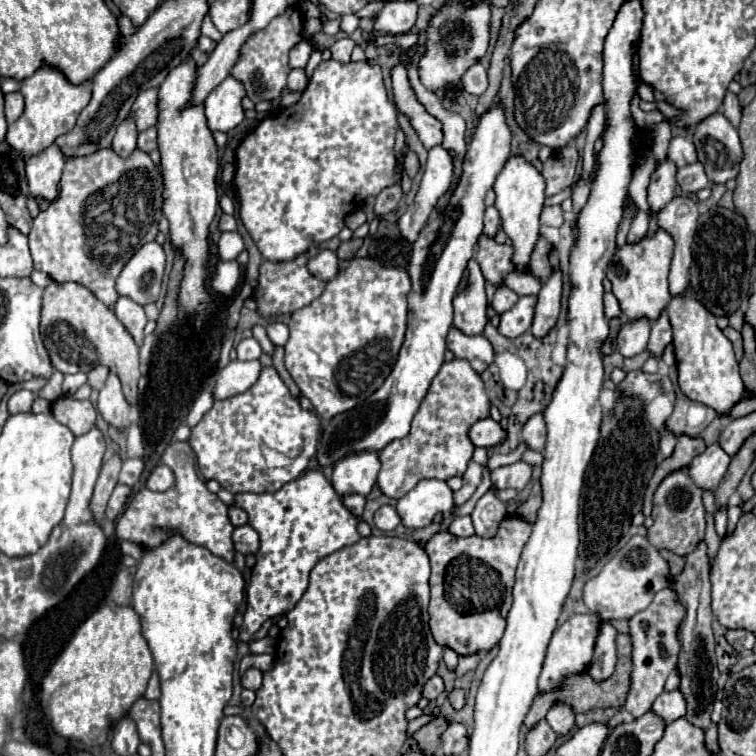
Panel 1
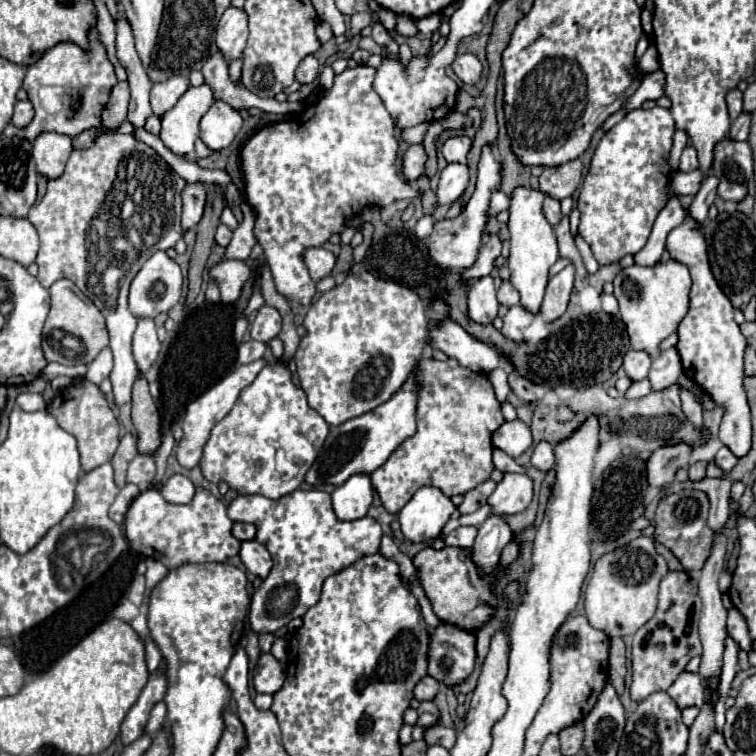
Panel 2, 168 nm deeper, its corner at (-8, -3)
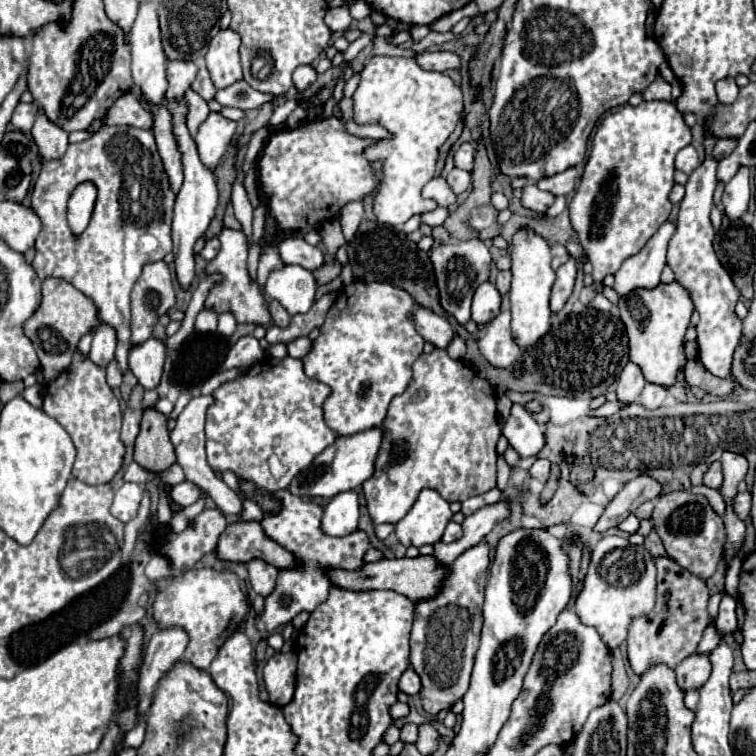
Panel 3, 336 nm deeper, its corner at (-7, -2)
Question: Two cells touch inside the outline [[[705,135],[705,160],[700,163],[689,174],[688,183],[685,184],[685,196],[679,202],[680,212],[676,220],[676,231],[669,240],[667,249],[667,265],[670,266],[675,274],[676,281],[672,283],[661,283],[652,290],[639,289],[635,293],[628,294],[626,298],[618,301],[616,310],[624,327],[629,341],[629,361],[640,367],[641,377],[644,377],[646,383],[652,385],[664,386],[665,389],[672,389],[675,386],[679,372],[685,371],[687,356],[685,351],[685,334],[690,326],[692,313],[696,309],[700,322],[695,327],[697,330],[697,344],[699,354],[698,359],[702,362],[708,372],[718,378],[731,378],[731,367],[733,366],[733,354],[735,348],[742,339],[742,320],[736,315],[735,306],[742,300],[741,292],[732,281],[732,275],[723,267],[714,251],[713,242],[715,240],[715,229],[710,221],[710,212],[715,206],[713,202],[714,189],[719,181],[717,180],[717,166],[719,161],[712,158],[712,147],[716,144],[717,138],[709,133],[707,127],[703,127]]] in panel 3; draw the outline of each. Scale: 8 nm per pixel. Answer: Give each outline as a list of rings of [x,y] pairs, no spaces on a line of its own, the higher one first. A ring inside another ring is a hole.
[[[703,127],[705,135],[705,160],[689,174],[685,184],[685,196],[679,202],[680,212],[676,220],[676,231],[669,240],[667,249],[667,265],[675,274],[676,281],[688,292],[694,308],[697,310],[700,322],[697,330],[698,359],[708,372],[718,378],[731,378],[733,354],[742,339],[742,320],[736,315],[735,306],[742,300],[741,292],[732,281],[732,275],[723,267],[714,251],[715,229],[710,221],[710,212],[715,206],[713,202],[714,189],[717,180],[719,161],[712,158],[712,147],[717,138]]]
[[[677,281],[661,283],[655,289],[639,289],[628,294],[618,301],[616,310],[620,310],[617,316],[626,327],[629,361],[640,367],[641,377],[646,383],[672,389],[687,363],[685,334],[695,310],[688,292]]]

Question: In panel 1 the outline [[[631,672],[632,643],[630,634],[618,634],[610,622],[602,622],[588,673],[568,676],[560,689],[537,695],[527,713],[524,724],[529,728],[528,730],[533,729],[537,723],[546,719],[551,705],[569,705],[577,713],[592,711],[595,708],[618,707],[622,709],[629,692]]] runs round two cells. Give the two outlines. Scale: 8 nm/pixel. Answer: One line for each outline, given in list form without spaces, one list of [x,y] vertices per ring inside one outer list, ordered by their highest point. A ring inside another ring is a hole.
[[[610,622],[601,623],[588,670],[589,676],[597,682],[605,681],[613,675],[617,661],[616,636],[618,636],[617,630]]]
[[[618,634],[618,636],[616,636],[615,645],[617,661],[613,675],[611,675],[609,679],[597,682],[593,680],[593,677],[590,677],[588,673],[574,674],[573,676],[565,678],[560,689],[553,690],[543,695],[537,695],[524,720],[525,726],[529,728],[528,730],[537,726],[537,723],[541,722],[541,720],[546,719],[551,705],[569,705],[577,713],[592,711],[592,709],[595,708],[618,707],[622,709],[627,698],[627,693],[629,692],[632,672],[632,643],[630,634]]]

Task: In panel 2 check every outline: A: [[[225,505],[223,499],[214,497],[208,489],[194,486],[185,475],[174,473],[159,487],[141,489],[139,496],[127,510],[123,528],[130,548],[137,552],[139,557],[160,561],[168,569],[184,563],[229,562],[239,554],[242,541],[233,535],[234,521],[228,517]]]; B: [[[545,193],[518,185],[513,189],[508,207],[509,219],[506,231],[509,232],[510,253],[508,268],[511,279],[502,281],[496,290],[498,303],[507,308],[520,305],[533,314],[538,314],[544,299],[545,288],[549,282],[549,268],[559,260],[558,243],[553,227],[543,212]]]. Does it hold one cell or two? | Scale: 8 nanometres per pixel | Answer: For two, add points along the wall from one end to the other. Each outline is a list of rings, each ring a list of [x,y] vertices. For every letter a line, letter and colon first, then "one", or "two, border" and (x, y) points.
A: two, border (196, 486), (193, 496), (185, 503), (169, 502), (160, 494), (157, 489), (158, 487)
B: two, border (510, 280), (512, 286), (519, 293), (520, 303)

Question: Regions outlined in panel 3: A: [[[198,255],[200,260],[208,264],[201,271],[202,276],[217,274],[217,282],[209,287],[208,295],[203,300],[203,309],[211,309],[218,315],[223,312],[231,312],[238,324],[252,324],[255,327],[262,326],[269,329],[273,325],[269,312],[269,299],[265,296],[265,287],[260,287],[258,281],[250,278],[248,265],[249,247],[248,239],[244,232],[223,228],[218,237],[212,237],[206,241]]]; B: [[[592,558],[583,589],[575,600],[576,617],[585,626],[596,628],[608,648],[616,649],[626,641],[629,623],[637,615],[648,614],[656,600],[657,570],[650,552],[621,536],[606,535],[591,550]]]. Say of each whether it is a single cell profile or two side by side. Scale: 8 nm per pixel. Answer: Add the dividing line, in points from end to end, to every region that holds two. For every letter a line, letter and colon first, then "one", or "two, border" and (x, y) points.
A: two, border (218, 237), (220, 242), (219, 250), (207, 262)
B: one

